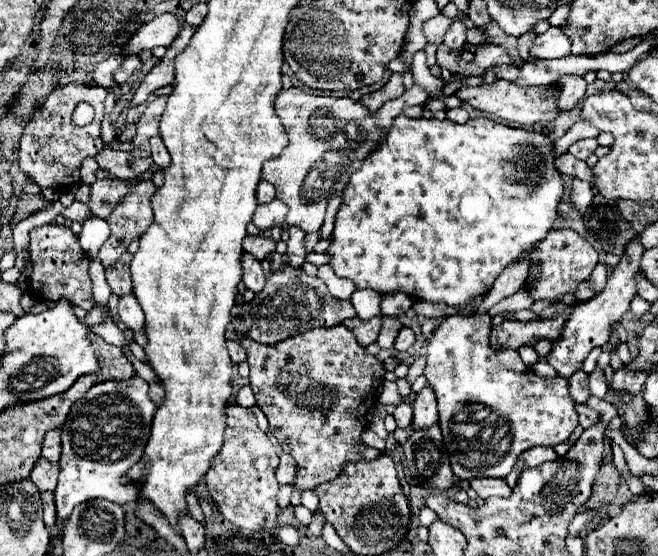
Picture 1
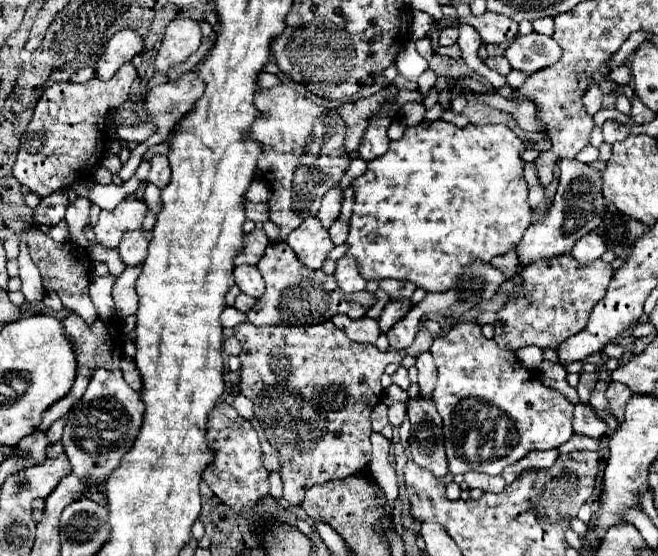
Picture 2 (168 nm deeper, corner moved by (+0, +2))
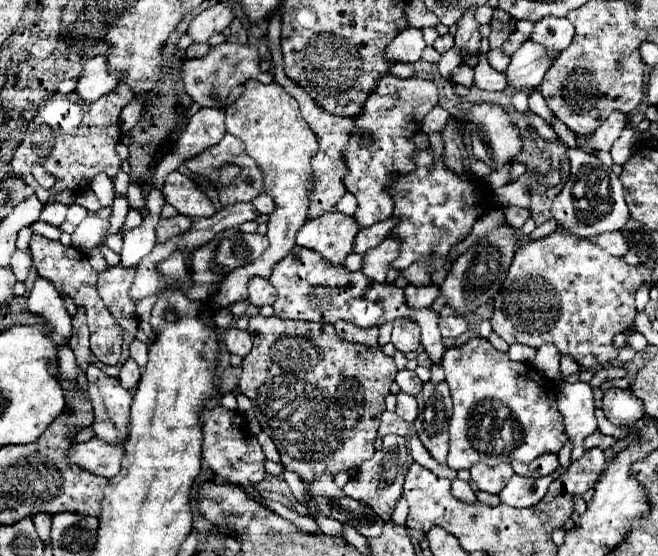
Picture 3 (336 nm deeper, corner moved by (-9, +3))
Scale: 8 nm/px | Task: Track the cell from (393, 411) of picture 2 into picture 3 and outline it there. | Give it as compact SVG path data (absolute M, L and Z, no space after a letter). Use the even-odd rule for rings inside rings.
M398 393L398 403L396 403L396 413L404 419L404 421L408 421L408 423L412 423L414 419L416 419L416 415L418 415L418 407L416 407L416 399L414 397L410 397L410 395L406 395L406 393Z

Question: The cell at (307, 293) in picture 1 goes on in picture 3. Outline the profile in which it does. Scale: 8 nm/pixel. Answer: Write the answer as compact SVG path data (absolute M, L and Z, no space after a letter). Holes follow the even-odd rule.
M294 247L272 271L270 283L278 291L274 309L280 319L302 319L316 323L334 323L338 319L352 321L360 327L380 327L394 319L412 319L420 325L422 345L432 363L442 361L444 345L438 331L438 313L432 309L410 309L406 305L404 289L394 283L370 281L362 271L348 271L342 265L330 265L320 253L306 247Z

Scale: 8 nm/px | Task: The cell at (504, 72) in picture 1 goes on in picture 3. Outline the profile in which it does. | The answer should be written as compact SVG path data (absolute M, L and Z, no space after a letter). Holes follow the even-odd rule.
M490 49L490 51L486 53L486 57L488 57L488 63L490 63L496 71L504 71L504 69L508 67L508 63L510 63L510 57L508 57L502 49Z

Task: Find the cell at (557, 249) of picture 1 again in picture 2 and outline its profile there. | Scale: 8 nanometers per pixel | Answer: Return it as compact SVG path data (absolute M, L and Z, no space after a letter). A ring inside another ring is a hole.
M585 234L575 242L575 246L571 250L571 256L579 262L593 262L593 260L601 258L605 250L607 248L597 234Z

